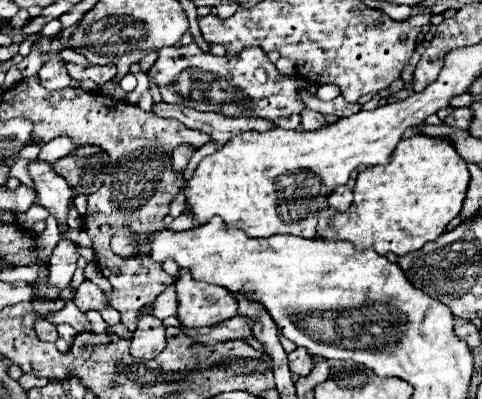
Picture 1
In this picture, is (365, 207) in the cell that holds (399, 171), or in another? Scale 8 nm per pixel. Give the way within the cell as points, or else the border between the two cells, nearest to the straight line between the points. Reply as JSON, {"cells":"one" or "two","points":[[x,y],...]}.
{"cells":"one","points":[[380,205]]}

